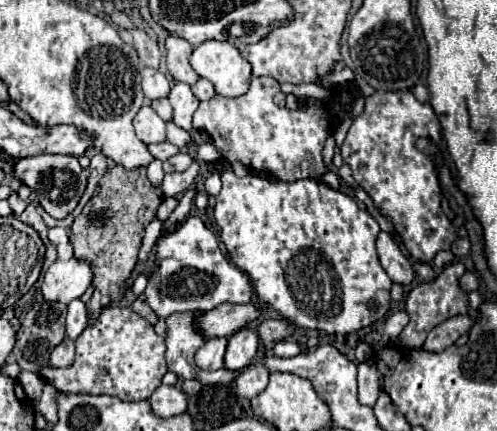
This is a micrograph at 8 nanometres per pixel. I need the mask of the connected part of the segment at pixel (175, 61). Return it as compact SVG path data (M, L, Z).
M170 36L166 40L166 60L168 60L168 72L172 74L174 80L184 82L184 84L194 84L200 76L192 70L190 66L190 52L192 46L176 36Z

